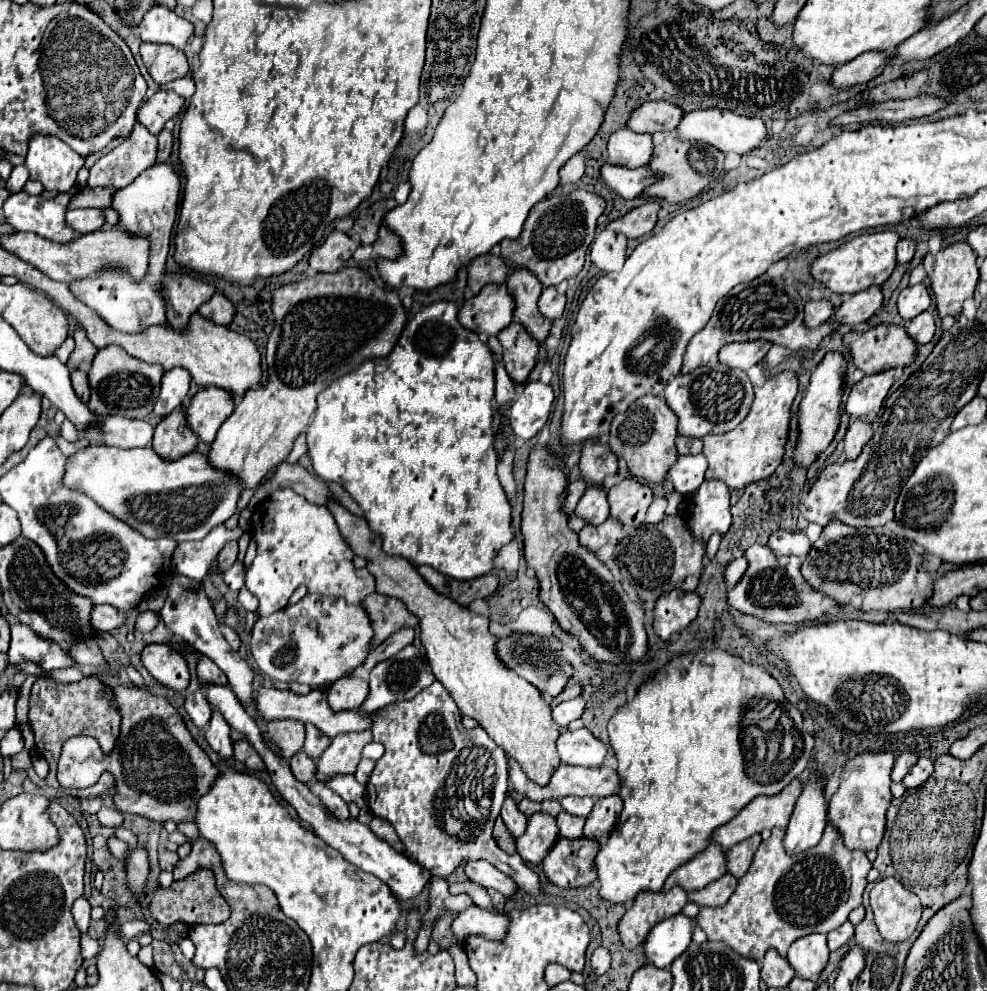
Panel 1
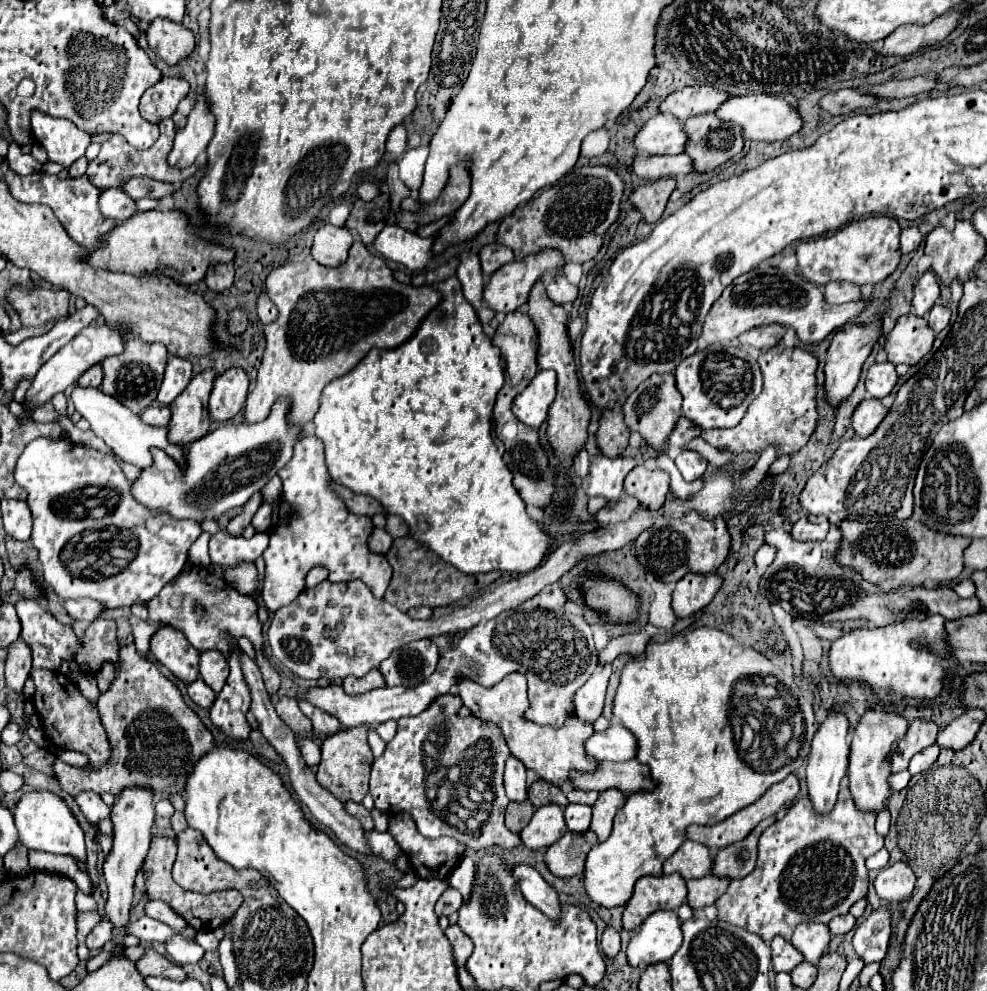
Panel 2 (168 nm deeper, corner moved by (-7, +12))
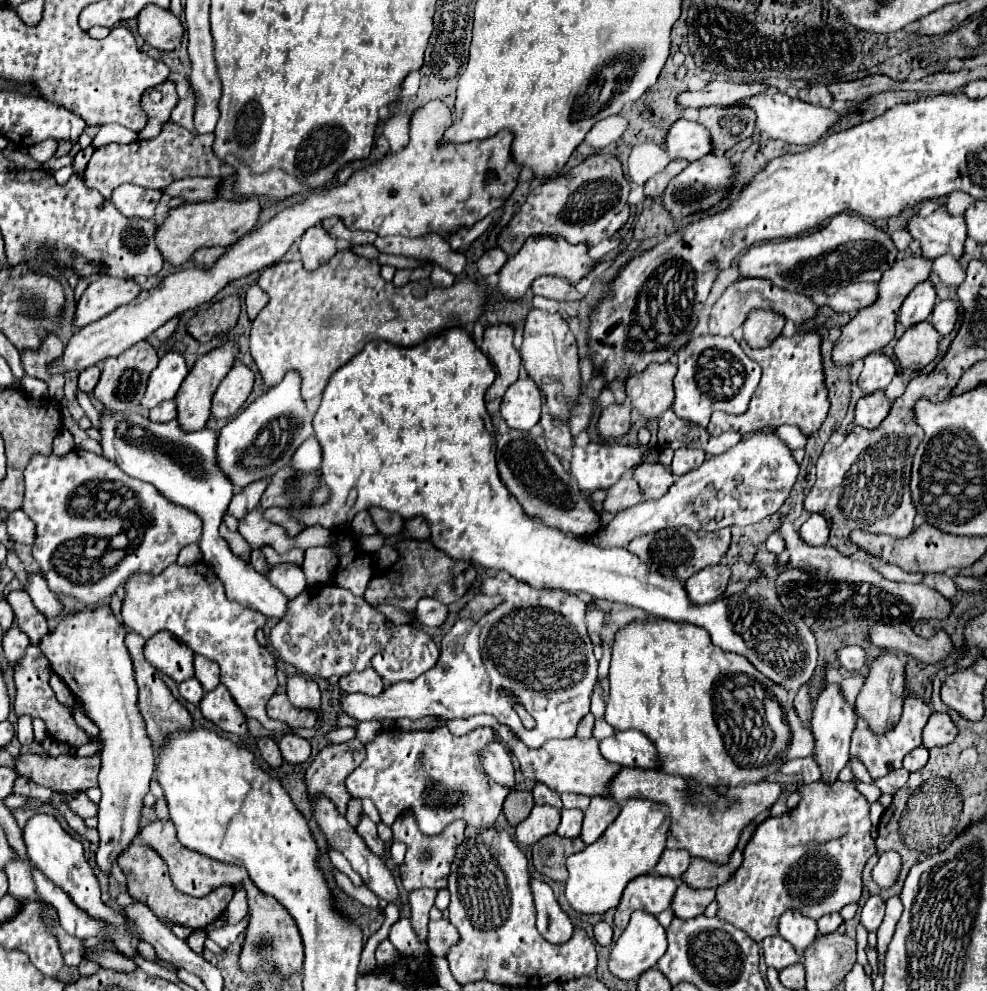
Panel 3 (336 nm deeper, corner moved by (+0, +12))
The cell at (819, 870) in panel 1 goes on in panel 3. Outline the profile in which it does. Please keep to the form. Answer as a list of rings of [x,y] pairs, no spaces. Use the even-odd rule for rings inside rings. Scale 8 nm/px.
[[[822,780],[802,786],[802,800],[798,808],[782,814],[780,818],[766,818],[744,848],[744,862],[730,882],[716,888],[718,916],[736,928],[744,930],[752,940],[762,942],[768,936],[778,936],[778,918],[786,910],[800,910],[804,916],[818,920],[824,914],[840,912],[846,904],[854,904],[862,894],[862,870],[870,856],[876,854],[870,836],[870,804],[852,782],[826,784]]]

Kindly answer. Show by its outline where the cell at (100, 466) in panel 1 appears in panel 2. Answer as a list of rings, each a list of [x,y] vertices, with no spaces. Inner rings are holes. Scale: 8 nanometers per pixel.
[[[279,400],[267,420],[255,422],[255,424],[229,424],[221,426],[215,432],[209,432],[207,436],[199,438],[197,442],[187,446],[187,468],[179,470],[179,464],[167,456],[161,448],[151,448],[151,456],[155,456],[155,464],[151,468],[141,470],[139,478],[131,482],[131,496],[139,500],[139,504],[155,510],[155,512],[167,512],[177,520],[217,520],[225,512],[243,506],[255,492],[259,492],[293,456],[293,446],[297,442],[297,434],[301,428],[293,428],[287,424],[287,400]]]

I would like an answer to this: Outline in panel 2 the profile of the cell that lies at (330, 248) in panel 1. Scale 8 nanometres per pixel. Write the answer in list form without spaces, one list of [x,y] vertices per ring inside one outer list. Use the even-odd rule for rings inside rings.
[[[325,224],[317,230],[311,254],[319,264],[339,266],[347,260],[349,248],[353,244],[353,234],[349,228],[337,228],[333,224]]]

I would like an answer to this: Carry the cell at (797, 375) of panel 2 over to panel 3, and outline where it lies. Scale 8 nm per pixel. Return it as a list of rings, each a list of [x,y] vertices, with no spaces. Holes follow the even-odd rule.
[[[796,332],[794,336],[780,334],[770,346],[766,348],[750,348],[742,338],[738,338],[742,350],[762,366],[762,380],[752,394],[750,406],[744,414],[732,416],[726,412],[714,412],[708,424],[708,432],[718,436],[726,430],[738,430],[744,436],[762,428],[776,428],[782,424],[800,426],[804,434],[812,434],[824,422],[830,400],[824,384],[824,368],[822,368],[822,354],[820,354],[820,336],[816,332]]]

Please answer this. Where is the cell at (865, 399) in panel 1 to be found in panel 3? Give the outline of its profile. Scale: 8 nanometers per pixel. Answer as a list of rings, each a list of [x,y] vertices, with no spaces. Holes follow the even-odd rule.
[[[872,352],[864,358],[864,368],[858,376],[858,386],[864,394],[884,390],[896,374],[896,364],[884,352]]]

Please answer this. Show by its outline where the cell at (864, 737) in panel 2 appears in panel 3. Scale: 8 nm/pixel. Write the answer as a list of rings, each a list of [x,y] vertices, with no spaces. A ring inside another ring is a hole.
[[[882,652],[872,664],[870,664],[870,672],[868,678],[864,682],[864,686],[860,688],[860,694],[856,698],[856,712],[860,718],[864,718],[870,728],[876,734],[884,734],[886,730],[890,730],[898,720],[900,720],[900,712],[902,712],[902,702],[904,702],[904,662],[898,658],[896,652]]]

